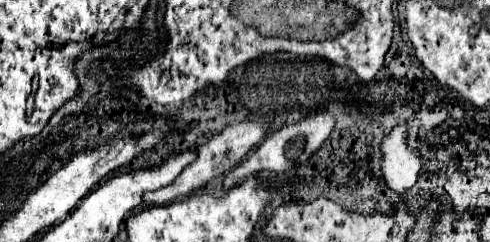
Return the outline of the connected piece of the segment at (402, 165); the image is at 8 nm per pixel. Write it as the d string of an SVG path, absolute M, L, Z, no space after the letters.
M398 125L382 141L382 151L384 151L382 173L386 185L400 195L404 195L404 191L418 181L418 173L420 173L420 159L406 145L406 131L408 131L406 125Z

